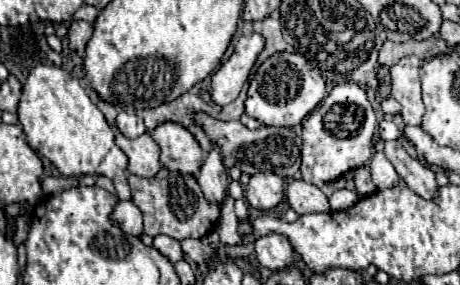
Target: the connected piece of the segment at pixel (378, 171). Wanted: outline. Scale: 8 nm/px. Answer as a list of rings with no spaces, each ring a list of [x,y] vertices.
[[[377,138],[375,140],[375,154],[371,158],[371,176],[373,176],[373,182],[379,190],[385,190],[385,188],[393,188],[401,176],[397,174],[397,170],[393,168],[393,164],[385,158],[383,154],[383,140]]]

